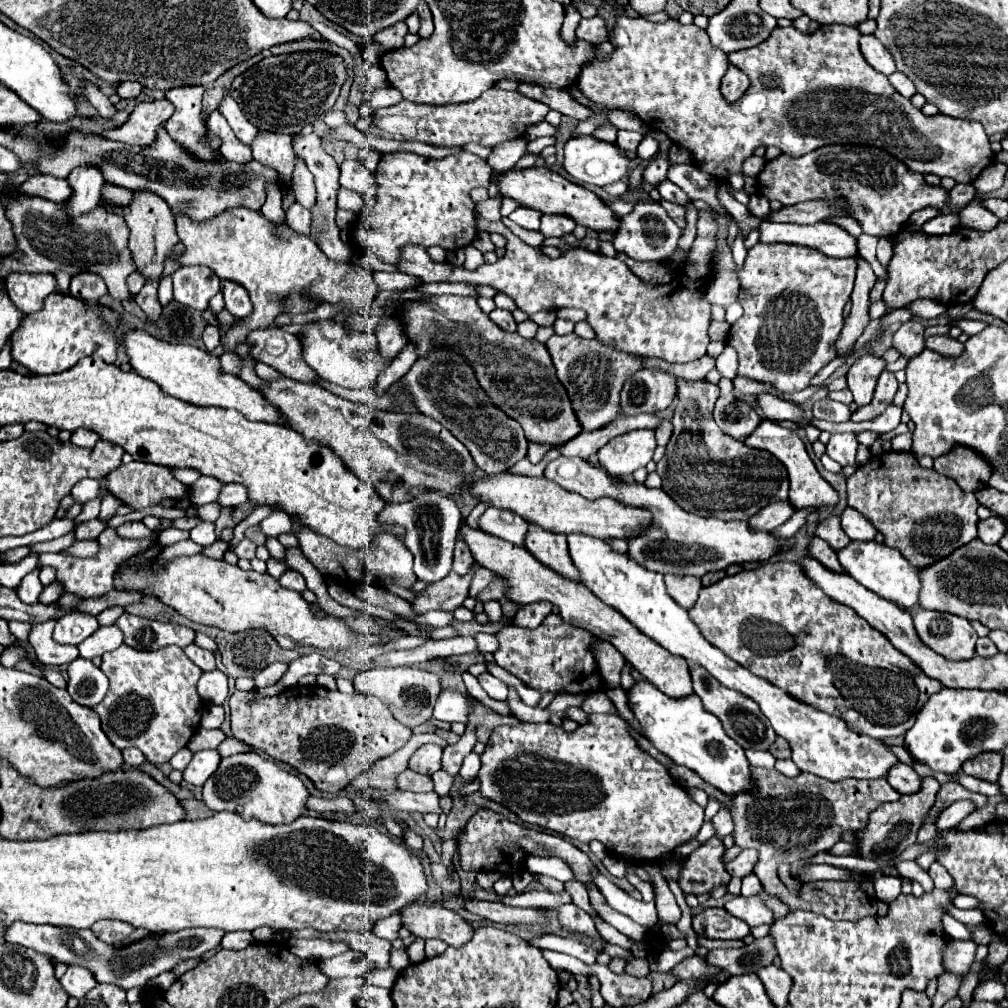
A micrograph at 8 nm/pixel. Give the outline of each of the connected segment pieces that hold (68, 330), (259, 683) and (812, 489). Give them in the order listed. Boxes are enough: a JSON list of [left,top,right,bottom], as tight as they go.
[[12,292,118,374],[254,662,288,688],[744,420,838,508]]

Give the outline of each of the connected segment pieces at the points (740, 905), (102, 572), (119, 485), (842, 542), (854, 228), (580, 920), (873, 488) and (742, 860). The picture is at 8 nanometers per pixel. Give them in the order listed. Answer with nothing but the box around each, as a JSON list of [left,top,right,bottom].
[[726,896,776,926],[40,528,156,598],[106,460,188,510],[816,516,850,552],[826,216,862,238],[560,904,598,938],[848,452,978,568],[726,848,756,878]]

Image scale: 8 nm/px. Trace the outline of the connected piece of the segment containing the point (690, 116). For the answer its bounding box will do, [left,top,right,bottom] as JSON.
[578,14,994,182]

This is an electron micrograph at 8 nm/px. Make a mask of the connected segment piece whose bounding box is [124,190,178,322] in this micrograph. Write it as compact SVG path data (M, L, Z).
M134 190L134 198L126 208L126 224L130 228L130 240L128 240L128 248L132 250L134 262L138 266L138 272L142 276L148 278L148 282L144 284L144 288L136 294L136 304L144 310L148 322L156 322L162 306L156 298L156 290L158 290L158 280L164 268L164 260L170 254L172 246L178 244L178 234L176 234L176 222L174 222L174 214L170 212L170 206L166 204L164 198L156 196L154 192L146 192L146 190Z

